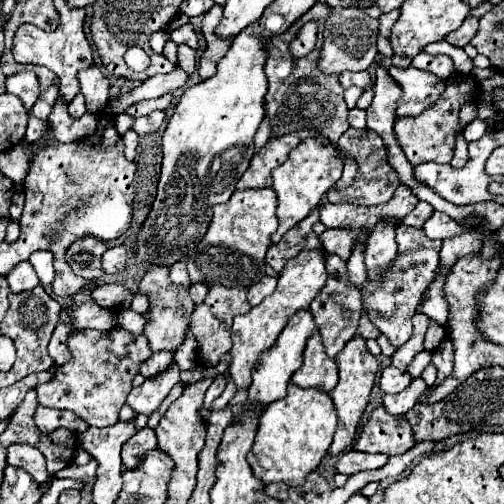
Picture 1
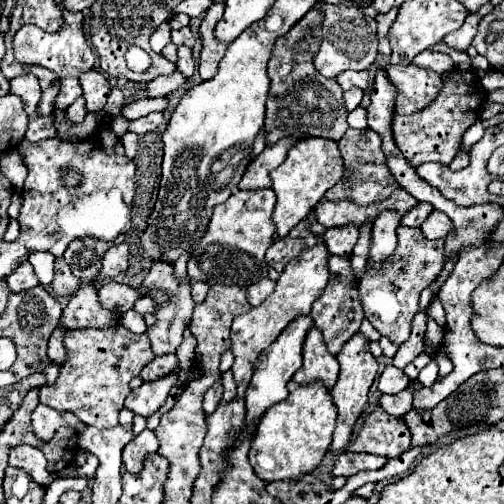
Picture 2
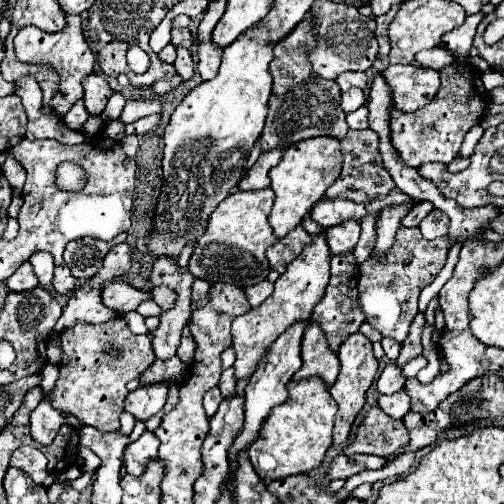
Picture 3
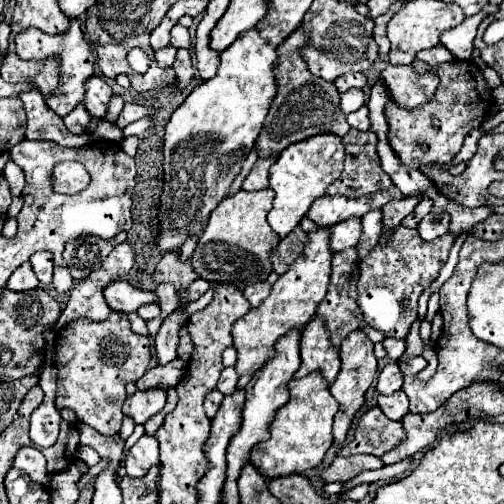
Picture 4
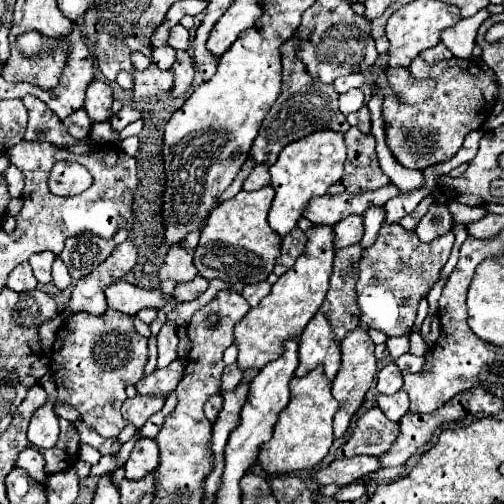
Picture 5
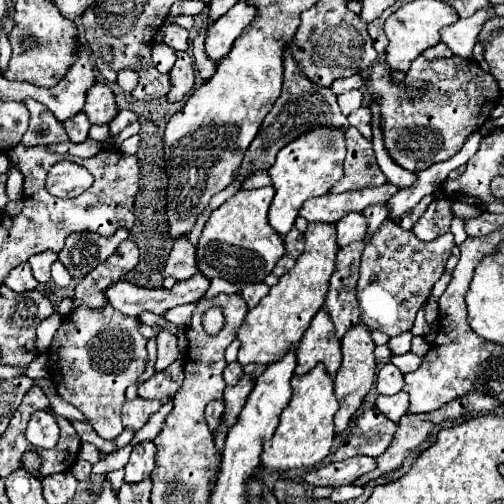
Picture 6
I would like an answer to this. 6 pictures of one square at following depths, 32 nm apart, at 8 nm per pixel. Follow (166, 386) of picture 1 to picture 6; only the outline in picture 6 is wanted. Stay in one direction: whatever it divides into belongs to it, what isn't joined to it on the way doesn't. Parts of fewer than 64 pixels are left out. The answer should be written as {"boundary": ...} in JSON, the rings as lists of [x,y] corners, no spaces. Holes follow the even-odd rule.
{"boundary":[[[136,398],[132,402],[126,402],[122,406],[122,426],[124,428],[130,428],[130,430],[140,430],[150,414],[158,412],[160,410],[160,400],[144,400],[144,398]]]}

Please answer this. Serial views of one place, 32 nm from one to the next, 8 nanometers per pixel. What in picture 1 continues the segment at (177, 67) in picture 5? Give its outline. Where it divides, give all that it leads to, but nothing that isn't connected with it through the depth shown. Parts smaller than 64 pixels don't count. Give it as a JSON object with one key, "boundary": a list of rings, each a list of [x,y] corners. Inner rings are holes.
{"boundary":[[[186,44],[178,46],[178,68],[182,68],[188,74],[192,74],[196,68],[196,52]]]}

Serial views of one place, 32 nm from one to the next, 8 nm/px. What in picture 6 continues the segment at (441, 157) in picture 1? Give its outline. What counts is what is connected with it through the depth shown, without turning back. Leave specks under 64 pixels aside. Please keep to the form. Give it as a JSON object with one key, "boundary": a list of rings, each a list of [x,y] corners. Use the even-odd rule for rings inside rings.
{"boundary":[[[420,56],[412,62],[404,84],[406,86],[400,86],[392,80],[392,70],[386,62],[376,62],[366,78],[368,94],[380,104],[384,146],[390,158],[410,172],[422,172],[460,152],[466,138],[482,128],[492,108],[500,102],[496,78],[480,68],[476,60],[462,56],[444,60],[426,60]],[[408,88],[420,88],[422,96],[410,98]]]}

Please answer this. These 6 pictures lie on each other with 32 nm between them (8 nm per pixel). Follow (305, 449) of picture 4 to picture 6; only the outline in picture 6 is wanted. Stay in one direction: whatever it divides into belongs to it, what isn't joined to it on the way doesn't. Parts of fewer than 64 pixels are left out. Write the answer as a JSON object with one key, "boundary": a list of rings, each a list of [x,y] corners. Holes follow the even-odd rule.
{"boundary":[[[318,364],[304,376],[294,374],[290,404],[282,410],[280,424],[274,436],[264,444],[262,464],[278,472],[294,468],[314,468],[330,454],[334,440],[336,410],[338,410],[338,400],[334,398],[334,380],[328,376],[324,364]]]}

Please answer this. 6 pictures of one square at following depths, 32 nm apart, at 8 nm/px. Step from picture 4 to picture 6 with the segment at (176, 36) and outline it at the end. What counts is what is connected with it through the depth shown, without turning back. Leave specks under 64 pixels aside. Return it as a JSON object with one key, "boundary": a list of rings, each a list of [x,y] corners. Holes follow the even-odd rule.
{"boundary":[[[176,24],[164,26],[164,44],[168,44],[174,50],[188,50],[188,30]]]}

